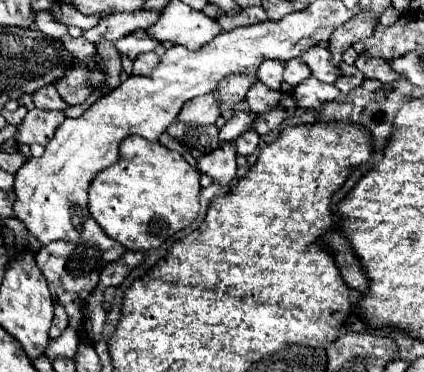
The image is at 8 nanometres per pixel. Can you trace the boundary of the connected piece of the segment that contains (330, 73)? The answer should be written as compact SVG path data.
M315 45L315 47L307 49L301 59L309 65L311 75L313 75L315 79L323 81L323 83L335 83L335 79L339 77L339 67L331 65L331 61L329 61L329 51L327 51L325 47Z

